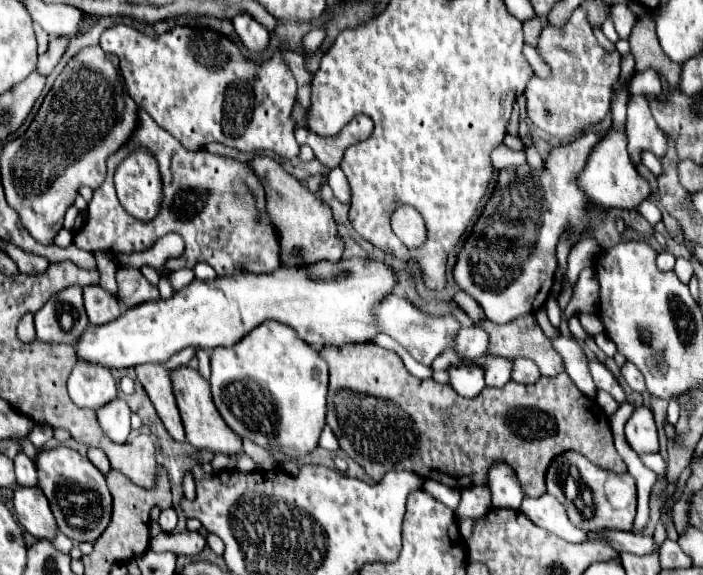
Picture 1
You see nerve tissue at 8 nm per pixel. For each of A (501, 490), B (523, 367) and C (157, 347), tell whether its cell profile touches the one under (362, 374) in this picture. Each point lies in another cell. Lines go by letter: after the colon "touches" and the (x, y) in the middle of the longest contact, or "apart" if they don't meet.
A: touches (514, 472)
B: touches (526, 383)
C: touches (345, 343)

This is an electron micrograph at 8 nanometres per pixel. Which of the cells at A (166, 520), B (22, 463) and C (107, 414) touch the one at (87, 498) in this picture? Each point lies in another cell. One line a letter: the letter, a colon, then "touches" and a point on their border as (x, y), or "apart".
A: apart
B: touches (37, 474)
C: apart

